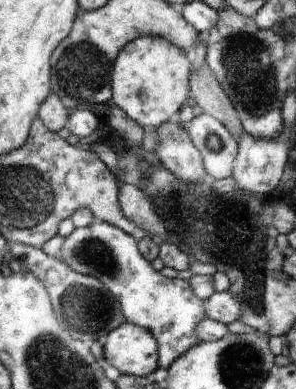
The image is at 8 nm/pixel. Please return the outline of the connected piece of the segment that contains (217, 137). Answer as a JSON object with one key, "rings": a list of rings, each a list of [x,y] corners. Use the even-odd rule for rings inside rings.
{"rings":[[[210,114],[194,116],[187,125],[191,140],[203,156],[208,176],[226,179],[232,175],[232,159],[238,157],[239,142],[219,118]]]}

